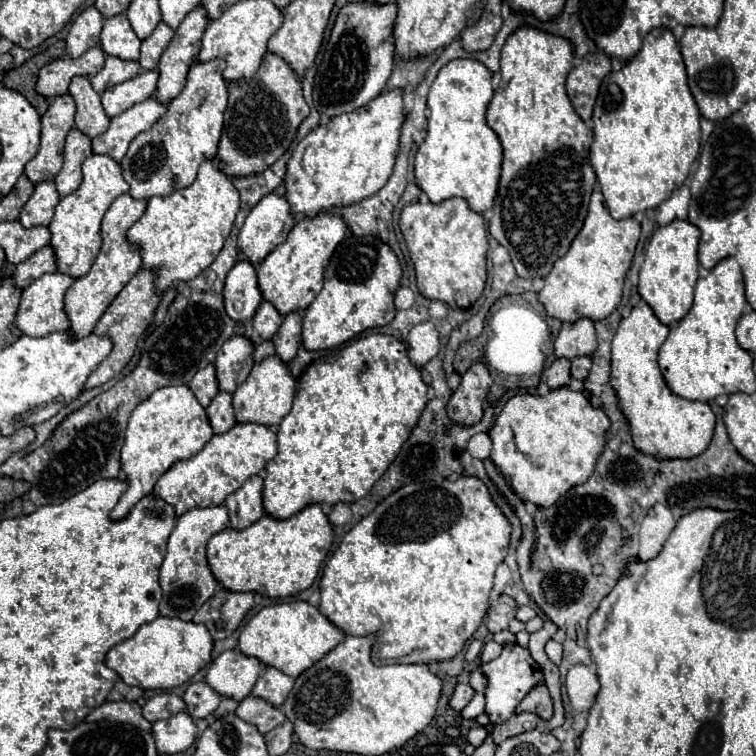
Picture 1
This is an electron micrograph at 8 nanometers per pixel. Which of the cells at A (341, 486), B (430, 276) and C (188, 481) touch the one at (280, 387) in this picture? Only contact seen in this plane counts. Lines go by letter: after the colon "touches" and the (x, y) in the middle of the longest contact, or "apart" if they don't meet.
A: touches (292, 403)
B: apart
C: touches (253, 422)

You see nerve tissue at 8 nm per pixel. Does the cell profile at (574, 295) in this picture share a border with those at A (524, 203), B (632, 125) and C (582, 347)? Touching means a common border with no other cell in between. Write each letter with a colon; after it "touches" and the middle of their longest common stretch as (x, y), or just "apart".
A: touches (575, 235)
B: touches (607, 207)
C: touches (579, 319)

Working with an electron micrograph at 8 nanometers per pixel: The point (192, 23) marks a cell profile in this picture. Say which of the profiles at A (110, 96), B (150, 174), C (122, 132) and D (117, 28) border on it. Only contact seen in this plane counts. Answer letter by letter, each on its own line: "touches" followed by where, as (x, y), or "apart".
A: touches (157, 81)
B: touches (184, 86)
C: touches (159, 100)
D: apart

